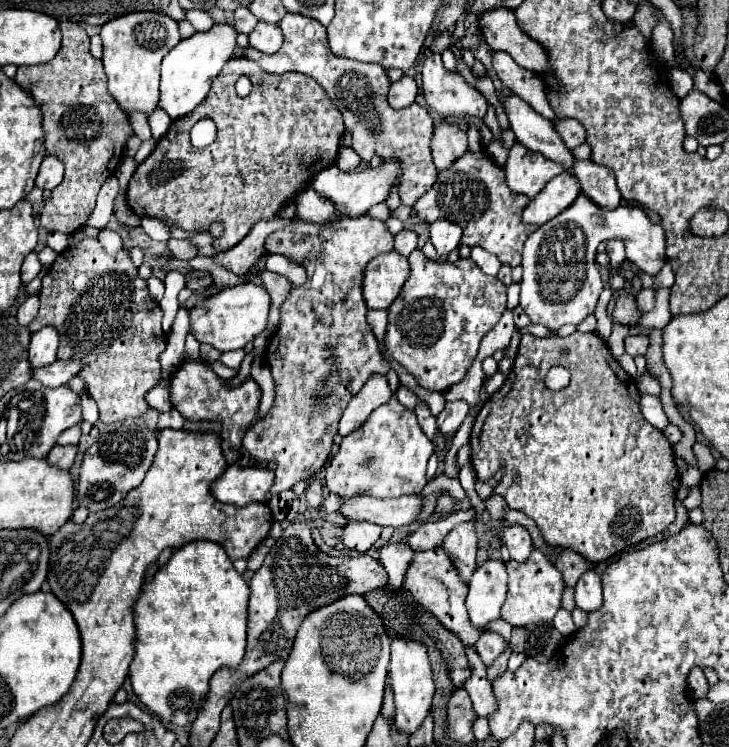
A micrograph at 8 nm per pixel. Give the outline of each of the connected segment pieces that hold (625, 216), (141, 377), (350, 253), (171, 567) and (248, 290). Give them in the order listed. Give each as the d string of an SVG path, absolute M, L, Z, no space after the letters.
M580 193L568 209L526 239L522 253L524 277L520 283L520 307L532 323L558 329L568 323L578 325L586 315L594 313L596 301L604 288L594 255L596 247L608 239L624 241L626 255L648 275L656 275L664 267L664 229L650 223L640 207L618 205L614 209L602 209L590 201L590 197Z
M84 239L78 247L64 249L58 259L50 265L42 281L40 301L40 311L28 329L34 333L44 325L54 325L60 333L58 359L78 359L86 363L82 371L86 393L96 401L100 409L100 421L116 423L144 415L148 411L146 393L162 381L160 355L166 349L166 333L160 325L162 311L158 303L150 299L146 281L138 277L138 269L128 257L128 249L124 247L116 257L110 257L98 239Z
M368 215L348 221L344 217L338 219L334 225L318 227L310 223L302 223L300 219L294 219L294 225L284 231L272 233L272 237L266 241L266 249L270 253L282 253L288 259L300 263L306 267L308 281L302 287L294 287L290 297L280 307L280 325L276 333L270 337L266 359L274 377L274 403L266 417L258 419L244 435L242 447L258 461L274 461L276 467L276 481L274 489L270 489L270 497L292 489L298 481L308 481L312 475L316 475L330 451L332 451L332 439L338 433L338 421L352 399L354 393L366 383L366 377L370 373L382 373L386 375L390 371L388 361L380 355L378 341L374 337L374 331L370 329L366 321L368 307L364 303L362 295L362 279L366 265L386 253L392 251L394 237L386 229L382 221L370 219Z
M194 541L190 545L184 545L182 549L178 549L170 561L166 563L166 567L162 567L154 579L150 583L144 583L144 589L142 589L142 597L138 599L138 605L136 605L136 633L138 633L138 643L136 643L136 655L134 655L134 661L130 665L130 681L132 681L132 689L134 693L140 697L140 701L152 709L156 715L160 715L164 721L172 723L172 725L178 725L178 727L184 727L188 723L192 723L196 717L198 717L198 711L202 709L204 705L204 699L206 699L206 693L210 689L210 679L216 671L224 669L224 667L238 667L242 657L244 657L244 649L246 649L246 625L248 625L248 585L246 581L242 579L242 575L234 569L230 557L226 557L226 551L222 551L222 545L214 545L212 541Z
M244 283L220 289L214 295L200 297L190 309L190 333L200 341L216 347L218 351L236 351L248 347L268 325L270 295L262 285Z

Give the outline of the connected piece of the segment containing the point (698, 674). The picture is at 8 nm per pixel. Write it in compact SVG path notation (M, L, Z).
M695 667L688 674L688 687L690 687L691 696L694 699L706 698L709 690L709 683L704 677L702 669Z

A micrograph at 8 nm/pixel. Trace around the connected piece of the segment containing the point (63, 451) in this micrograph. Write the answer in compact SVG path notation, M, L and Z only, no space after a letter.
M56 445L56 447L54 447L50 453L48 453L46 461L48 461L50 465L58 467L58 469L64 469L64 471L68 471L68 469L72 467L72 463L74 463L76 451L78 451L78 447L72 447L72 445L66 445L66 447L62 447L62 445Z

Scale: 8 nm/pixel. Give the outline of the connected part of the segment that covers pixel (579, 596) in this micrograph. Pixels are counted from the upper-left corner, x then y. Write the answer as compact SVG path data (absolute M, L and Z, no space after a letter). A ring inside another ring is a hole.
M588 569L576 585L576 605L586 613L602 607L602 579L596 569Z

